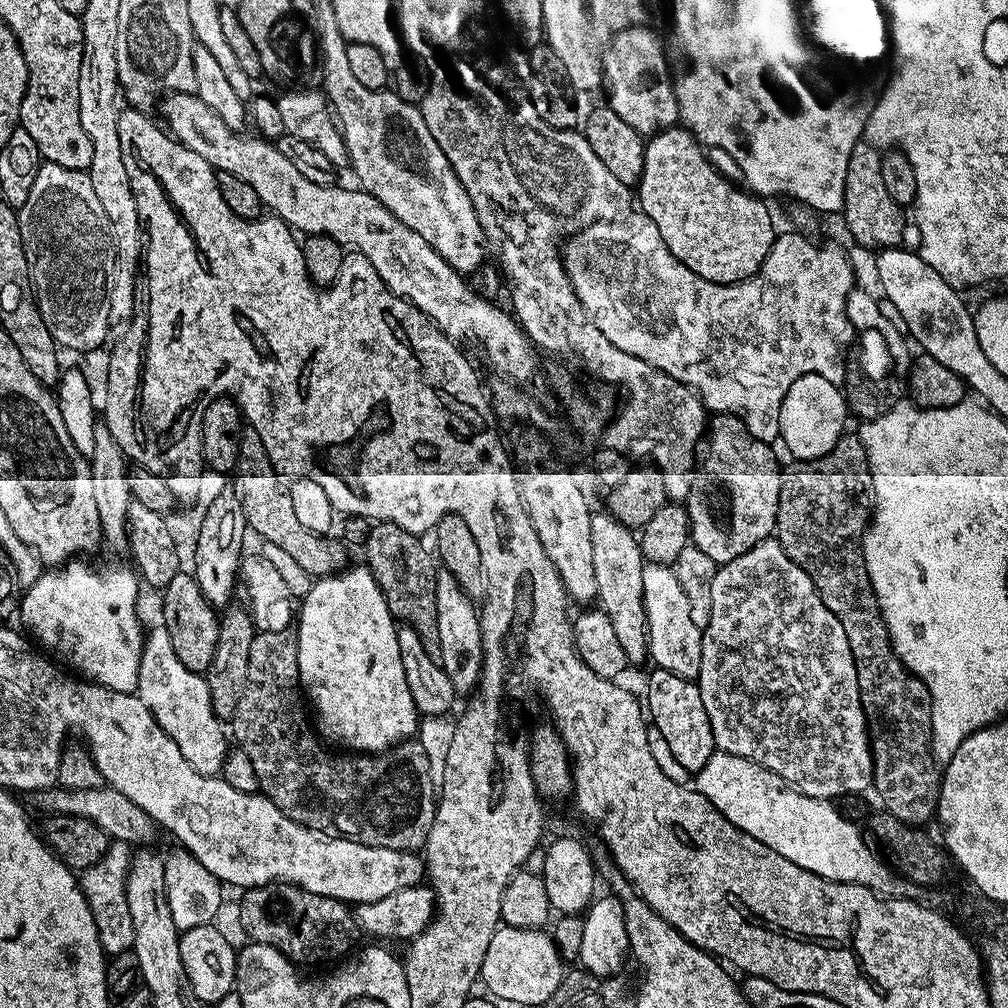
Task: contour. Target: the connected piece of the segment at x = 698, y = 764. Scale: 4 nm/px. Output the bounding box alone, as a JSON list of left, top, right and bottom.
[646,667,717,774]

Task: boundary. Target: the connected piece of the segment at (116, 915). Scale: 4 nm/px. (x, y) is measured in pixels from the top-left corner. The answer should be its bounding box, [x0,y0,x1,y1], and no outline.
[79,840,134,957]

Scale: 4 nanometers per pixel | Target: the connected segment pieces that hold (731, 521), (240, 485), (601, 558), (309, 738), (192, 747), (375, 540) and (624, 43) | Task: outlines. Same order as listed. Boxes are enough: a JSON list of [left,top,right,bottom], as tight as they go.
[[686,415,782,566],[234,426,349,578],[590,510,649,666],[230,631,436,852],[136,626,230,776],[362,522,440,661],[603,26,680,138]]

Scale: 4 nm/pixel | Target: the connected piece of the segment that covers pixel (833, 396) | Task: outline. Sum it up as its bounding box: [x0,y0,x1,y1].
[780,374,850,461]

